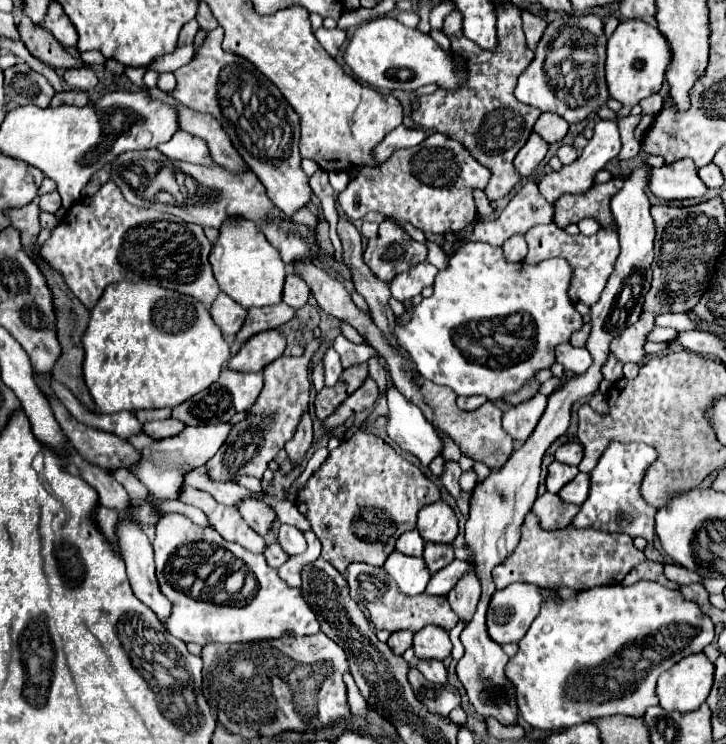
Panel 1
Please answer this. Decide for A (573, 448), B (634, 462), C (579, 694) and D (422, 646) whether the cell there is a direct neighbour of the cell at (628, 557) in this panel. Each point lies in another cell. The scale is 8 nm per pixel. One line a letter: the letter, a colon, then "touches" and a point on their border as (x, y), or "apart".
A: apart
B: touches (602, 530)
C: touches (598, 586)
D: apart

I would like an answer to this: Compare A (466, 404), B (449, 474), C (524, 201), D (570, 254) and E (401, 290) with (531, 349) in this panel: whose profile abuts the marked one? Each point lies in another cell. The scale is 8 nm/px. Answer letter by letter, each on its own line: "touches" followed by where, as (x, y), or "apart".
A: touches (474, 395)
B: apart
C: touches (482, 241)
D: touches (569, 266)
E: touches (435, 277)

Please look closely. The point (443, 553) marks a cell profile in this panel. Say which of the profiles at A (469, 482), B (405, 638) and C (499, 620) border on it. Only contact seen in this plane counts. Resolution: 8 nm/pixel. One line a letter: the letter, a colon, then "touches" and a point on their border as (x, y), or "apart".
A: apart
B: apart
C: apart

